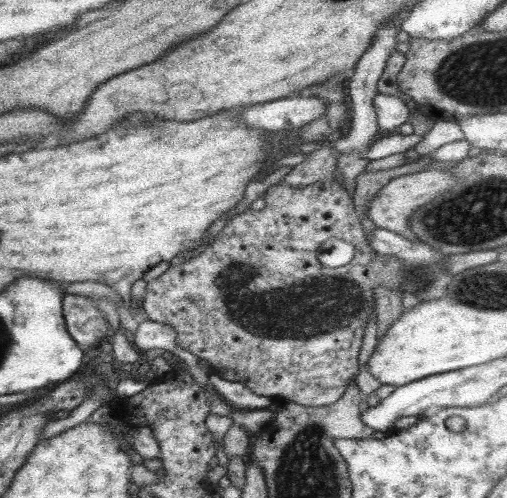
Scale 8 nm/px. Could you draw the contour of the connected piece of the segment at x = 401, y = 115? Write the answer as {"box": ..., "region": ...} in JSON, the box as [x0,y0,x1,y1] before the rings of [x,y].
{"box":[372,92,409,132],"region":[[[378,92],[372,101],[377,117],[377,128],[383,132],[391,132],[399,125],[409,122],[409,111],[401,99]]]}

